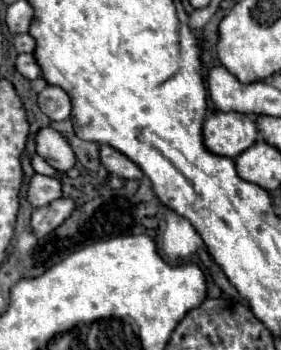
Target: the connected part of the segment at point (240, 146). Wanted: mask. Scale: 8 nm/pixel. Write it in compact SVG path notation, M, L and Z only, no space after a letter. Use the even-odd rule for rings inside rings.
M218 111L204 121L204 143L216 155L236 159L258 141L258 135L256 121L250 115Z

